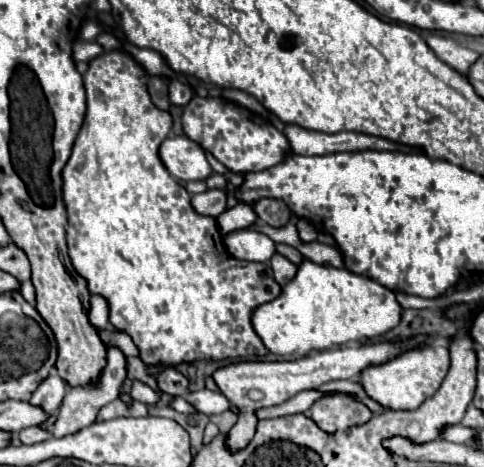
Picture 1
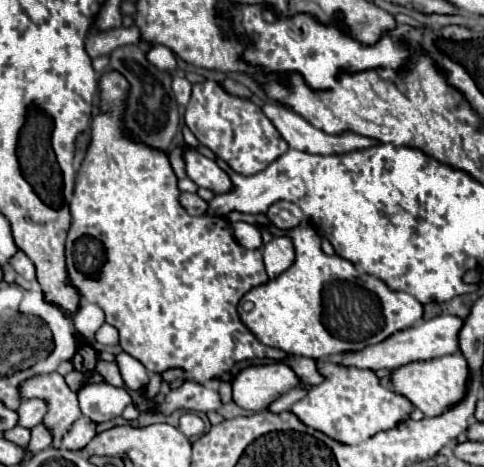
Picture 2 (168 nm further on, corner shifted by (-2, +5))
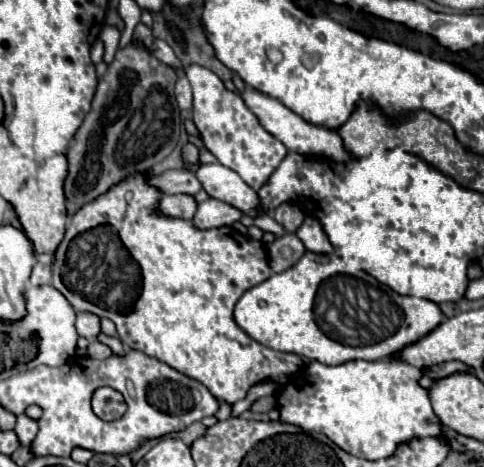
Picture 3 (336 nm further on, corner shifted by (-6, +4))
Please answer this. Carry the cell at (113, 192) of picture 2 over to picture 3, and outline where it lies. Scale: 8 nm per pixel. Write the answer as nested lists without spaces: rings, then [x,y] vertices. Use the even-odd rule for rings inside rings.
[[[136,172],[136,176],[128,176],[128,180],[124,180],[124,184],[116,184],[116,188],[110,188],[108,192],[104,192],[104,196],[98,196],[96,200],[84,204],[84,208],[80,208],[72,218],[70,218],[70,226],[66,228],[66,236],[62,240],[62,244],[58,246],[58,252],[54,256],[54,264],[52,264],[52,280],[54,280],[54,288],[58,292],[62,292],[66,296],[66,300],[80,312],[92,312],[98,314],[100,318],[108,318],[116,324],[118,330],[118,338],[122,340],[122,344],[126,344],[132,350],[140,350],[152,358],[158,358],[160,362],[176,368],[178,372],[202,382],[218,400],[224,400],[228,404],[234,404],[236,400],[244,398],[248,388],[260,380],[276,380],[280,384],[284,384],[290,374],[294,374],[298,368],[304,366],[304,360],[296,354],[280,354],[272,348],[262,346],[260,342],[256,342],[254,338],[250,338],[234,320],[232,310],[234,304],[238,302],[238,298],[250,290],[252,286],[264,282],[270,278],[270,268],[268,268],[268,254],[266,254],[266,246],[258,240],[252,240],[248,236],[242,236],[238,230],[234,230],[232,226],[220,226],[220,228],[210,228],[210,230],[200,230],[192,224],[192,220],[176,220],[170,216],[160,216],[160,212],[156,212],[156,204],[160,204],[160,192],[156,192],[156,188],[148,188],[148,174],[146,172]]]

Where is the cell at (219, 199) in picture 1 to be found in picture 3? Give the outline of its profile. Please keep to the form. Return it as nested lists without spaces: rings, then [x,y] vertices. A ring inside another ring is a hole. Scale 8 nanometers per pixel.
[[[162,196],[160,200],[160,212],[164,216],[172,216],[172,218],[186,218],[192,220],[192,216],[196,214],[198,202],[194,200],[194,196]]]

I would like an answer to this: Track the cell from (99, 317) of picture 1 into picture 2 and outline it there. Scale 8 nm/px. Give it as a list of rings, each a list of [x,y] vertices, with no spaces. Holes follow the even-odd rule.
[[[80,301],[78,309],[72,313],[72,321],[74,321],[74,327],[80,333],[80,337],[86,341],[92,341],[96,331],[104,323],[104,311],[100,311],[100,307],[96,307],[94,303]]]

